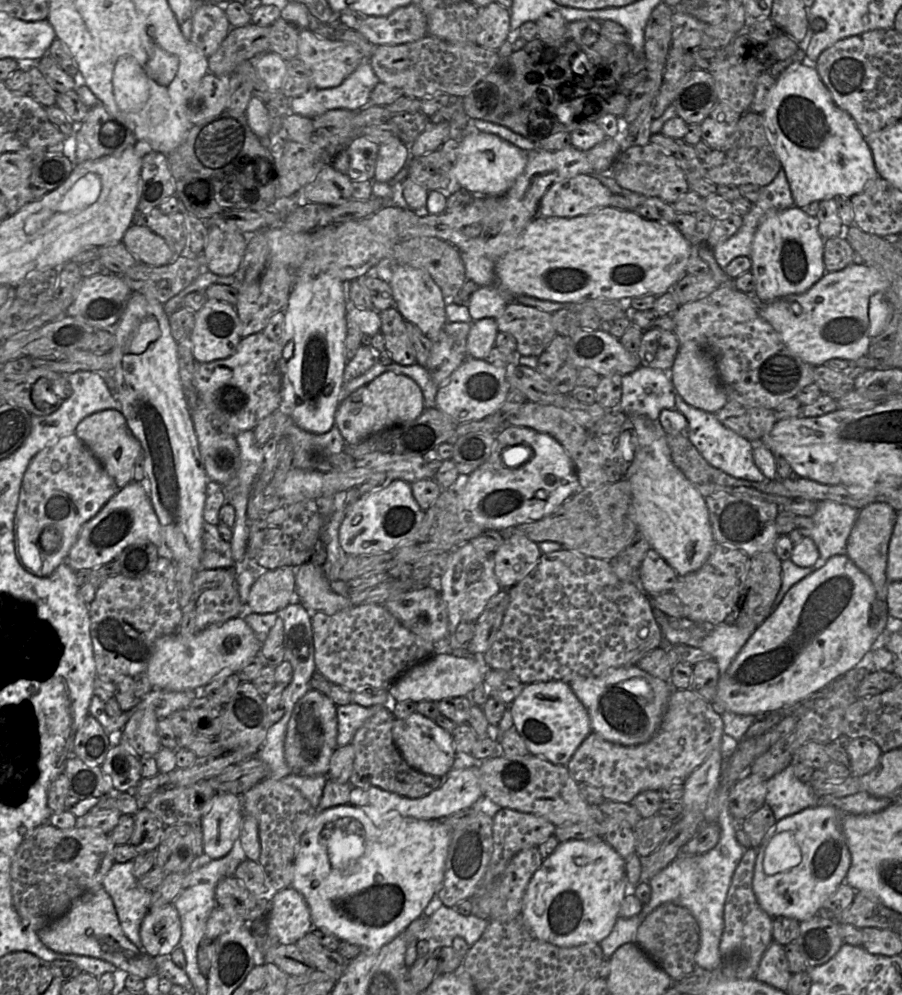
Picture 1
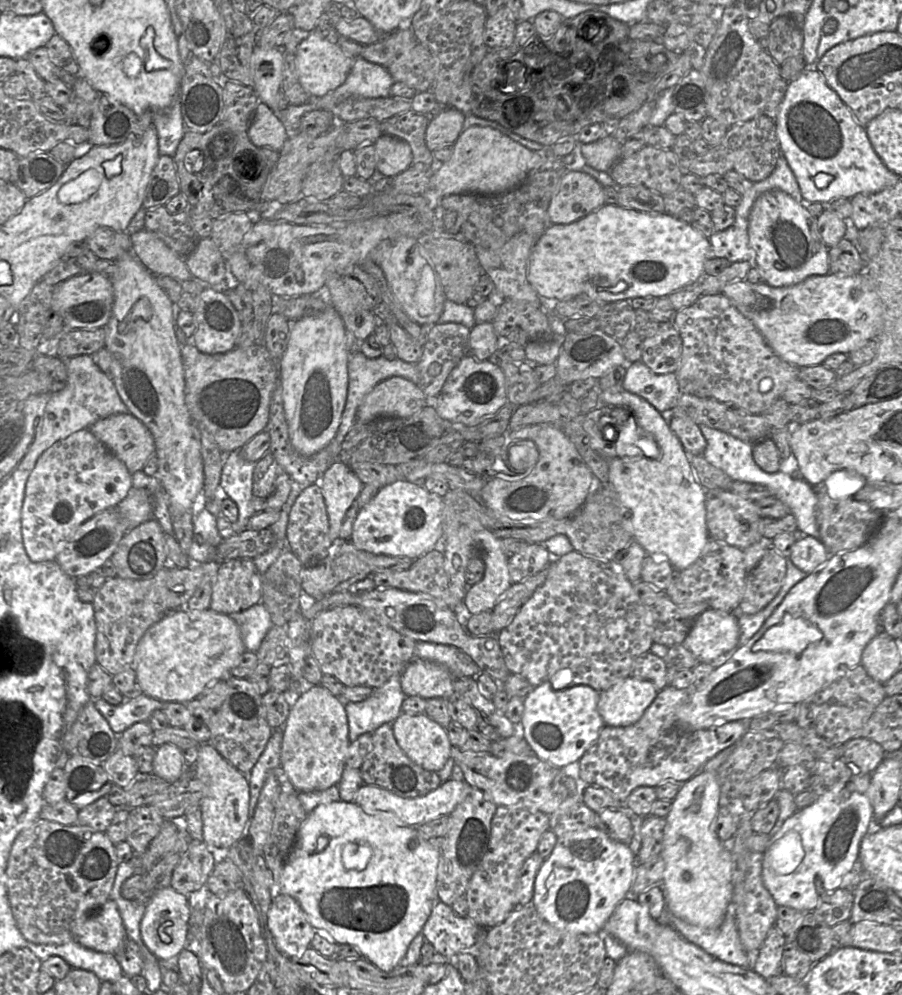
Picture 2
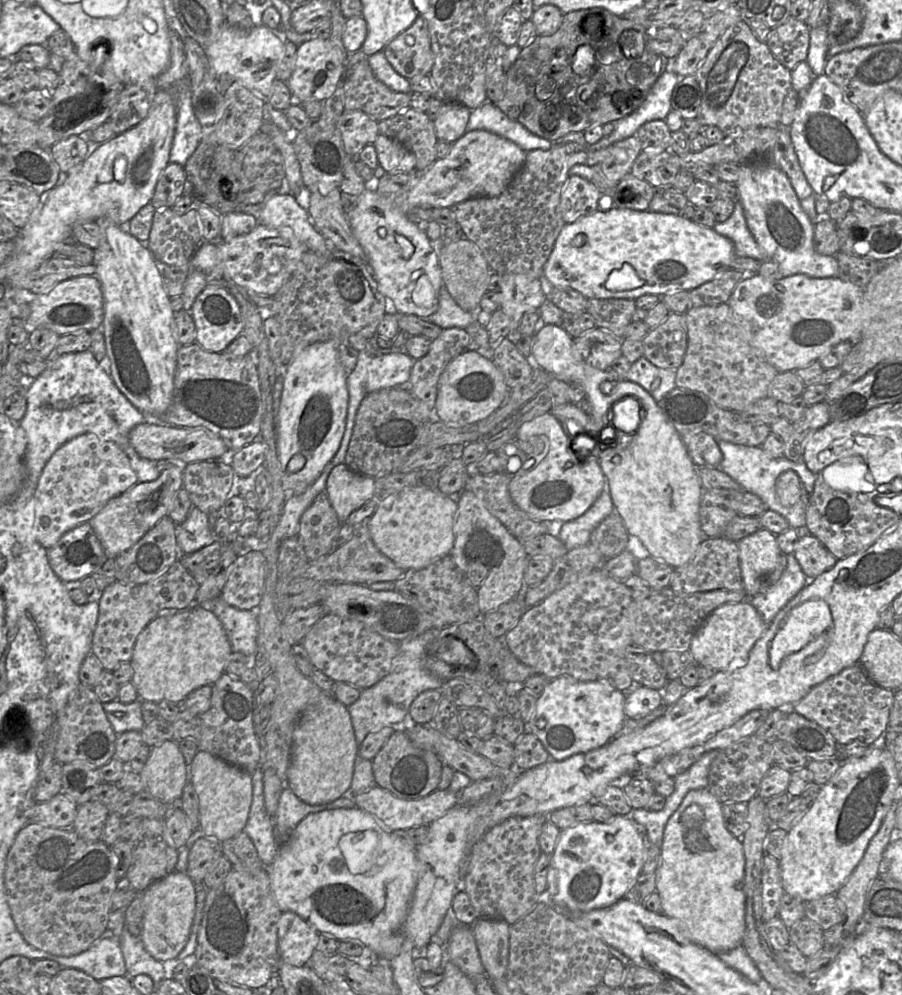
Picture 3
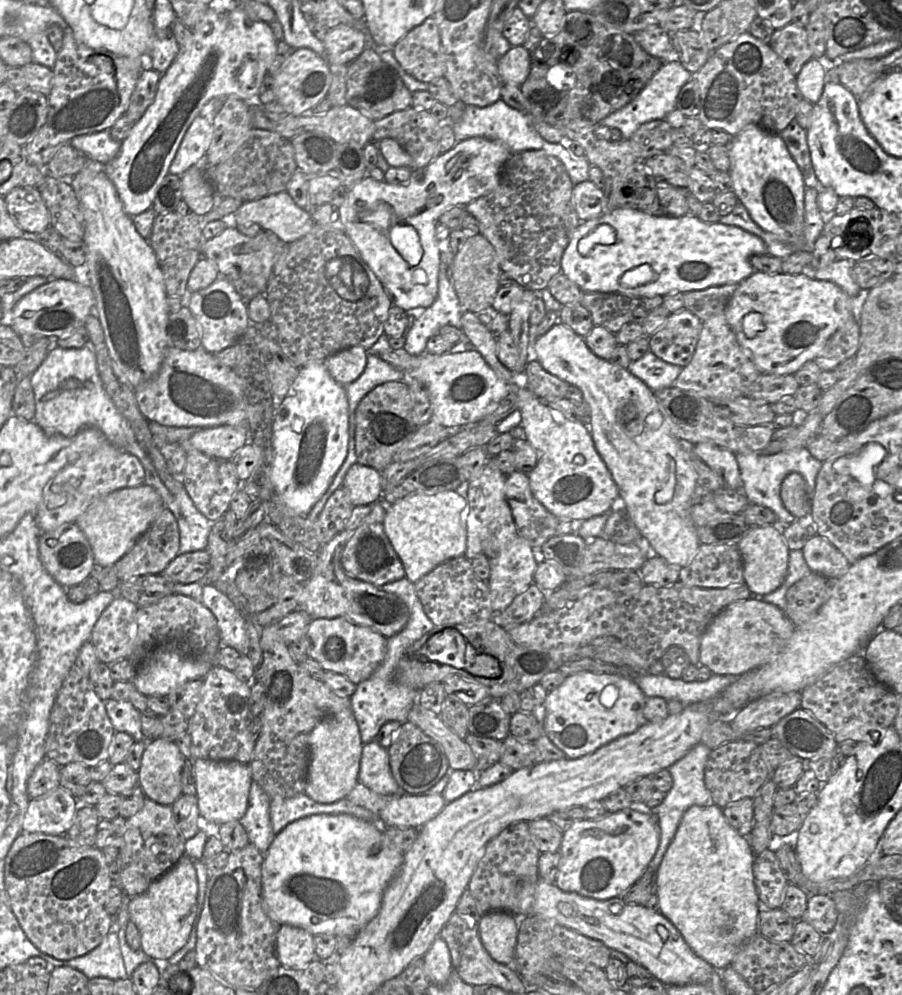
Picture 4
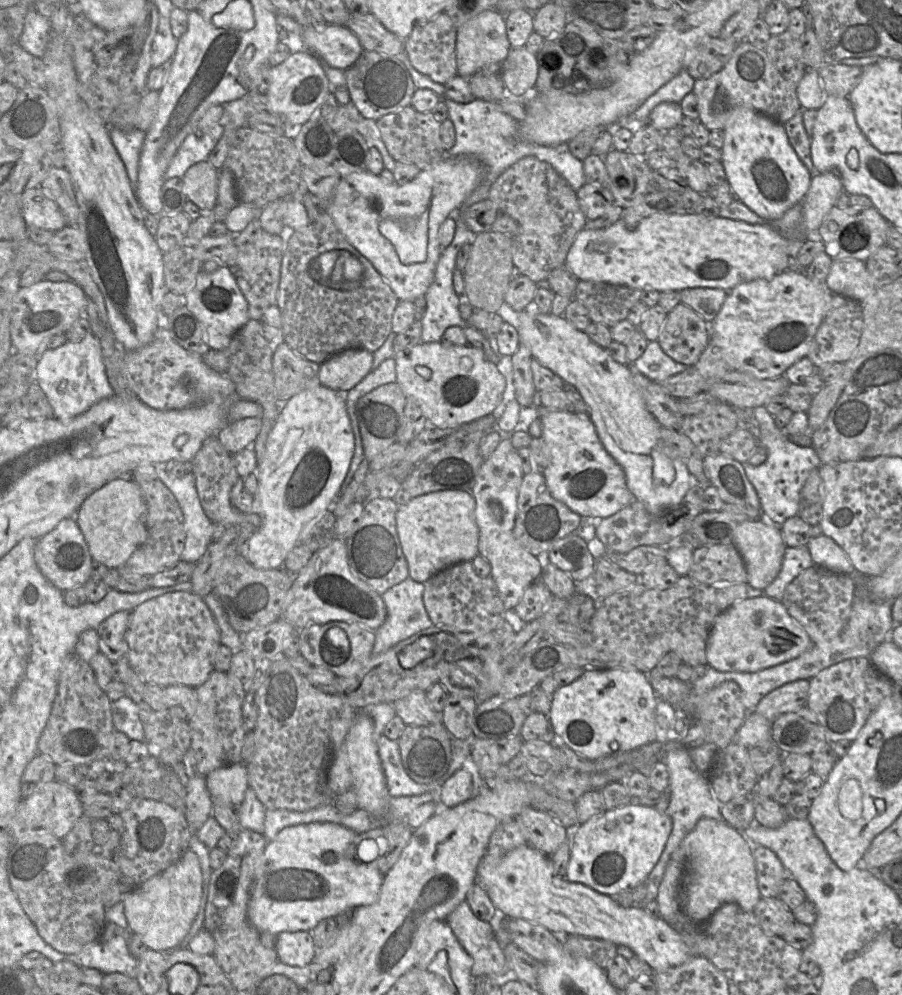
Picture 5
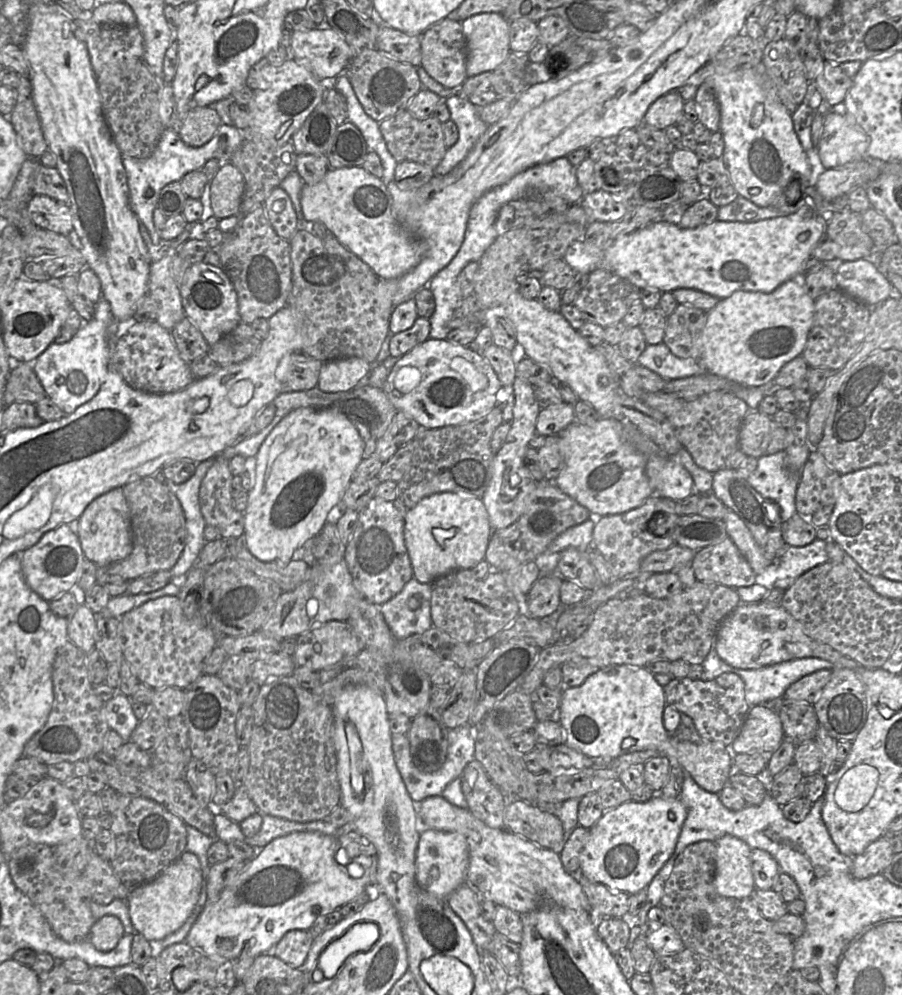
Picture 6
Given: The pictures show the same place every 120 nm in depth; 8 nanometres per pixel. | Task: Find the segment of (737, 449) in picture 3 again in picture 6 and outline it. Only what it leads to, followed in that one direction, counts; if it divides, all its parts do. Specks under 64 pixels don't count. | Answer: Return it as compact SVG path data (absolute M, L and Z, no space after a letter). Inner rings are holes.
M785 450L757 459L757 468L747 480L764 498L779 506L780 519L786 522L796 513L795 498L800 472L787 467Z

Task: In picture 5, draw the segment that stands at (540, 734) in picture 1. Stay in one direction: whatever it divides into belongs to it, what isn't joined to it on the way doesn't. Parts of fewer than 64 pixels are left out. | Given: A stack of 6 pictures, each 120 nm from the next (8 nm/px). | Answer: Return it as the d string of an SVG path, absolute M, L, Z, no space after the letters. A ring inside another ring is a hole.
M624 668L588 669L571 684L556 690L549 720L568 748L588 759L600 759L655 741L658 701L644 672Z

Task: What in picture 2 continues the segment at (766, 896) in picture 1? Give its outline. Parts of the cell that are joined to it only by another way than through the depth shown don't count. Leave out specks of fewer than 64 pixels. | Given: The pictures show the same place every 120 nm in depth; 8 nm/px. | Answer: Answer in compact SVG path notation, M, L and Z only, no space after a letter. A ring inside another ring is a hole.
M871 774L852 775L847 780L840 780L835 785L830 786L813 804L797 810L792 816L787 818L782 827L770 838L763 851L762 880L777 906L788 906L801 912L810 912L817 907L825 896L840 887L843 877L853 869L854 864L858 860L861 841L868 833L871 822L874 820L873 808L867 796L870 780Z

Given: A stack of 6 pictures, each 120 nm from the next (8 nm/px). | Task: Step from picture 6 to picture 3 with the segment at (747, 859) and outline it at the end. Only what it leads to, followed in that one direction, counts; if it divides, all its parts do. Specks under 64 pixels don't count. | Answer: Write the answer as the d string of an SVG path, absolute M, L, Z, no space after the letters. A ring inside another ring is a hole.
M708 788L694 789L689 791L680 806L671 815L666 823L661 846L661 859L655 872L656 875L656 891L658 892L663 914L680 923L685 936L693 943L707 949L713 954L730 951L738 946L742 946L742 939L745 932L745 892L744 892L744 877L745 877L745 857L743 845L740 838L733 836L726 828L722 813L722 803L708 790Z

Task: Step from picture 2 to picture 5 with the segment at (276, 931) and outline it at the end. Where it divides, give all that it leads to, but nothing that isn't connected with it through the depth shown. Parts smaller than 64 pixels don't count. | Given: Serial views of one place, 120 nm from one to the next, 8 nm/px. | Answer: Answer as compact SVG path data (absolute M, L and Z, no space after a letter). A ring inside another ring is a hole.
M310 931L281 932L276 937L278 960L284 964L305 967L316 953L316 945Z

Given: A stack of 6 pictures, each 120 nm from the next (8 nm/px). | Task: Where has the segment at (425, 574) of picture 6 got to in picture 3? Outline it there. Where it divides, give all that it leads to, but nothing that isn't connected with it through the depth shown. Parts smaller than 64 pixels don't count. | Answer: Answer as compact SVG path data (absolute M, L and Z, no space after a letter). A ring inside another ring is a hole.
M407 487L379 501L366 521L375 546L404 571L423 569L451 553L458 503L437 489Z

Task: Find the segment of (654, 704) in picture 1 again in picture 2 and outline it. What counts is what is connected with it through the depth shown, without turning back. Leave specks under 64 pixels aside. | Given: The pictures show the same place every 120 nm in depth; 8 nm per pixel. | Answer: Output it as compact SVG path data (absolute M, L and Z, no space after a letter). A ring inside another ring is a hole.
M633 675L599 692L598 710L604 723L617 727L636 723L658 694L652 682Z

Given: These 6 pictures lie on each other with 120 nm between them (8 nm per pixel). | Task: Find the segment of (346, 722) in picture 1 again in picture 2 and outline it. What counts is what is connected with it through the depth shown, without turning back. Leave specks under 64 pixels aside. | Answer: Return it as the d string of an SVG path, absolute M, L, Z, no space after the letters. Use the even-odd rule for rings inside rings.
M396 673L381 687L374 688L367 699L360 702L344 702L350 742L364 733L372 733L382 724L392 724L402 713L401 705L406 697L401 688L401 673Z

